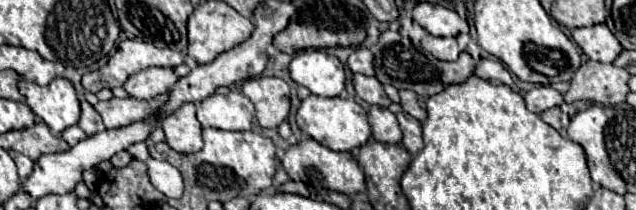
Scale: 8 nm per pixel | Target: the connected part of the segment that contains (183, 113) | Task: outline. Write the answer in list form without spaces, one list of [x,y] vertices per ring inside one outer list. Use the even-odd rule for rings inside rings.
[[[192,103],[182,105],[176,113],[162,121],[166,143],[178,153],[196,153],[202,149],[200,123],[196,119],[196,107]]]

